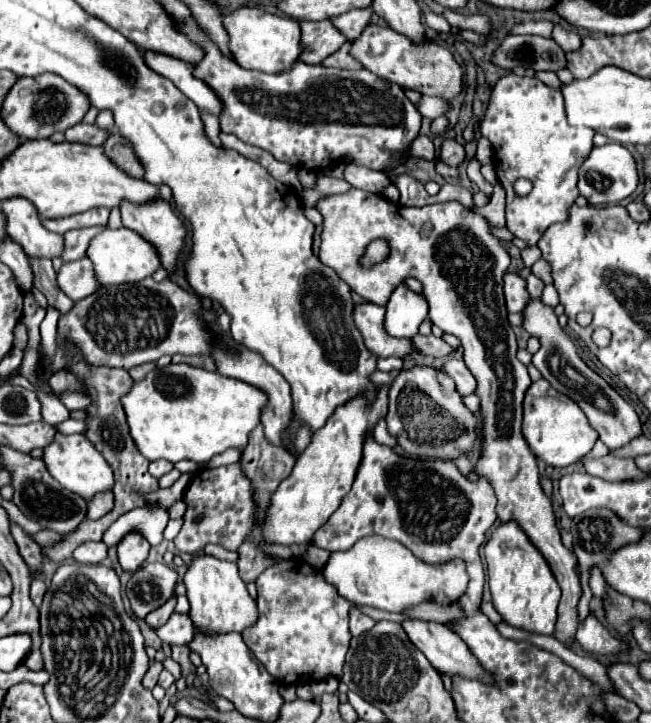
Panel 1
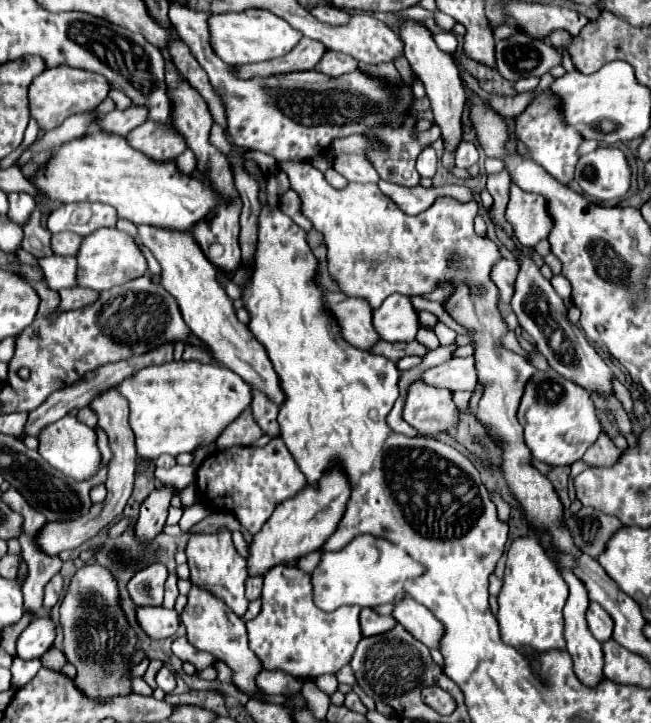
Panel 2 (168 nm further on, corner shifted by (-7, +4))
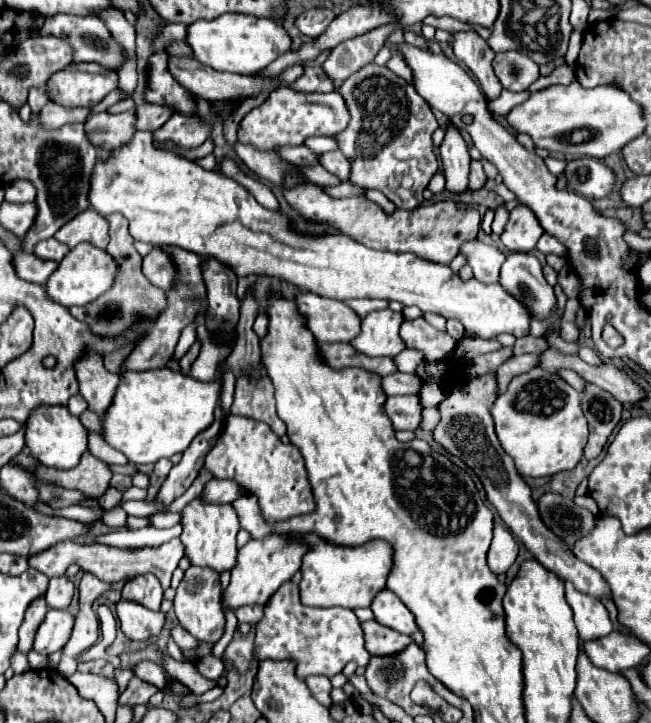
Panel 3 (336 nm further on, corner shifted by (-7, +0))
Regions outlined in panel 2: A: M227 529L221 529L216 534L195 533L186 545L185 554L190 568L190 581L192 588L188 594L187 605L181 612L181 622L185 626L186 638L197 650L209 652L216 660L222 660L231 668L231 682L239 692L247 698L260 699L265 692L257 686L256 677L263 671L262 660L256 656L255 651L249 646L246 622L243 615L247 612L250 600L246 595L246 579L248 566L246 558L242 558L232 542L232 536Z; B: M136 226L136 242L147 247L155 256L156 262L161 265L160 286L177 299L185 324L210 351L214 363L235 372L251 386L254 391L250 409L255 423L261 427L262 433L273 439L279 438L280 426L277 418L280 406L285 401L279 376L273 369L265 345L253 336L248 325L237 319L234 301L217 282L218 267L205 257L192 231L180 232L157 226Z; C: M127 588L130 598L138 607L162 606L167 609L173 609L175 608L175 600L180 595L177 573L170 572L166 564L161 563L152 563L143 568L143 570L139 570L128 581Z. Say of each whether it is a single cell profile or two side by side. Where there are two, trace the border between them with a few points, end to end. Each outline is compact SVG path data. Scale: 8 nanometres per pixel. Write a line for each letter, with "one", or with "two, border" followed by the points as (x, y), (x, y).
A: two, border (192, 585), (200, 589), (206, 589), (215, 597), (218, 597), (242, 619)
B: two, border (254, 391), (260, 391), (279, 407)
C: two, border (170, 572), (163, 585), (162, 605)

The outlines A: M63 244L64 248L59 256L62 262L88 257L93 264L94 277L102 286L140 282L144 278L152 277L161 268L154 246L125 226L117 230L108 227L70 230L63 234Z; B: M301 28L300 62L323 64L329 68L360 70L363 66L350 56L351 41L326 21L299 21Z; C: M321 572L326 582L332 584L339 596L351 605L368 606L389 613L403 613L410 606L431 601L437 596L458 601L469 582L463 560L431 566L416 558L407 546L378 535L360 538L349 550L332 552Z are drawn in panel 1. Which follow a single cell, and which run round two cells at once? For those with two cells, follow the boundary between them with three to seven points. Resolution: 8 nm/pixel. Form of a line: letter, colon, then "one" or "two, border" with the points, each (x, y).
A: two, border (103, 227), (89, 241), (85, 250), (86, 256)
B: two, border (346, 41), (333, 52), (320, 62)
C: one

